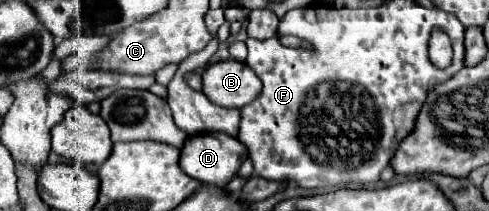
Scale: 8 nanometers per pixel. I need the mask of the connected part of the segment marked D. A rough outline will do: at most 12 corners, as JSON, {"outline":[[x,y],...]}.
{"outline":[[229,134],[185,140],[181,170],[225,188],[249,154]]}

